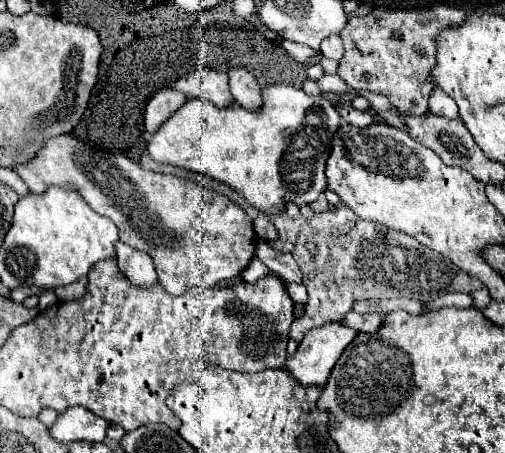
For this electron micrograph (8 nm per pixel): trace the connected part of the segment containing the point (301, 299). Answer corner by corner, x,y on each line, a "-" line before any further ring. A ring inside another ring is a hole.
283,281
285,287
287,287
287,293
291,295
291,299
299,305
305,305
307,301
307,289
303,283
293,283
293,281

